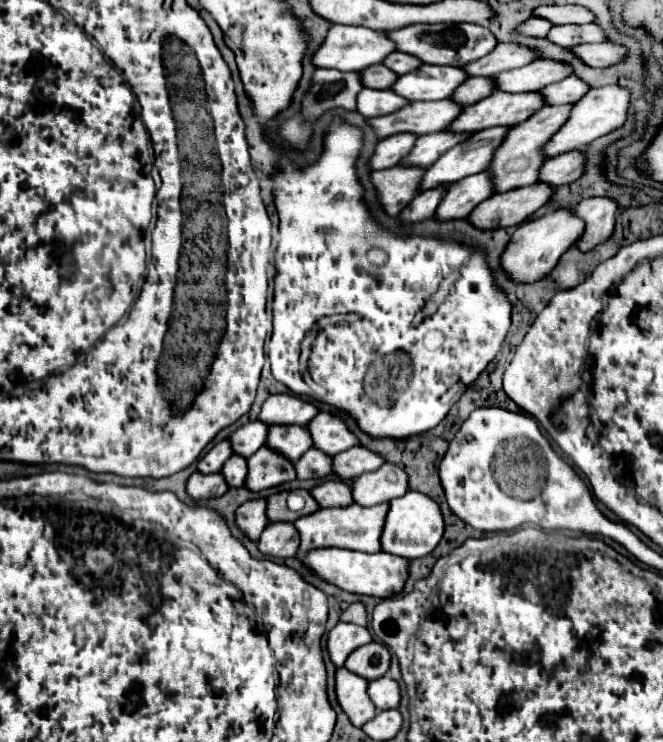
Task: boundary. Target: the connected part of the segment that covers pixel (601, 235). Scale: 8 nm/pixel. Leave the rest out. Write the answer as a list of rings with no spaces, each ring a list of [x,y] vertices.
[[[600,196],[586,198],[578,206],[574,206],[574,212],[578,216],[582,216],[582,220],[586,222],[586,232],[578,240],[578,248],[582,252],[588,252],[596,244],[600,244],[608,236],[612,236],[618,202],[614,198],[600,198]]]

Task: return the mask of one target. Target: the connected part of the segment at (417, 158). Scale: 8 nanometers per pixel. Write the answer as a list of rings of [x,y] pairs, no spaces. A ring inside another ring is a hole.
[[[442,130],[442,132],[432,132],[426,136],[420,136],[412,148],[412,152],[400,162],[400,164],[414,164],[414,166],[422,166],[428,168],[432,166],[446,150],[466,142],[472,134],[470,132],[450,132],[450,130]]]

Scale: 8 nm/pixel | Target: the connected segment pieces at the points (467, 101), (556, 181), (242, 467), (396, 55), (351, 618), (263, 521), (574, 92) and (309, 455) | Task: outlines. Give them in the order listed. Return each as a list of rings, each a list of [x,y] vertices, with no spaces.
[[[476,76],[476,78],[468,78],[466,84],[458,86],[452,98],[462,106],[470,106],[470,104],[480,102],[484,96],[490,96],[494,90],[496,90],[494,78]]]
[[[582,150],[566,152],[562,156],[554,156],[544,162],[540,170],[540,180],[548,182],[550,186],[562,186],[578,180],[584,176],[586,166],[586,154]]]
[[[238,454],[230,456],[230,458],[226,460],[224,468],[222,468],[222,474],[224,474],[228,486],[244,486],[244,482],[246,482],[246,472],[248,472],[248,468],[246,468],[246,458],[244,458],[244,456],[238,456]]]
[[[392,52],[390,56],[386,56],[384,64],[386,64],[392,72],[396,72],[398,76],[402,76],[402,74],[406,74],[406,72],[414,72],[416,68],[422,66],[422,62],[420,62],[416,56],[410,56],[410,54],[406,54],[406,52]]]
[[[354,602],[350,604],[344,612],[342,612],[342,622],[354,622],[354,624],[360,624],[360,626],[366,626],[368,624],[368,614],[366,614],[366,606],[362,602]]]
[[[254,498],[244,502],[236,510],[236,524],[252,538],[258,540],[262,530],[268,526],[268,516],[266,516],[266,498]]]
[[[572,74],[560,82],[554,82],[542,88],[540,92],[546,96],[548,104],[572,104],[572,102],[578,102],[588,90],[590,86],[582,78]]]
[[[310,448],[294,466],[298,472],[298,478],[324,478],[330,474],[330,460],[332,456],[326,456],[324,452],[318,452],[318,448]]]

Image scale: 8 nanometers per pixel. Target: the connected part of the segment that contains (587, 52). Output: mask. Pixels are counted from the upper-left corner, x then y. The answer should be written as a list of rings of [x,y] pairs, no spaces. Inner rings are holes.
[[[594,42],[594,44],[576,46],[574,54],[578,54],[588,66],[606,68],[606,66],[626,60],[628,50],[626,50],[626,46],[614,44],[614,42]]]

